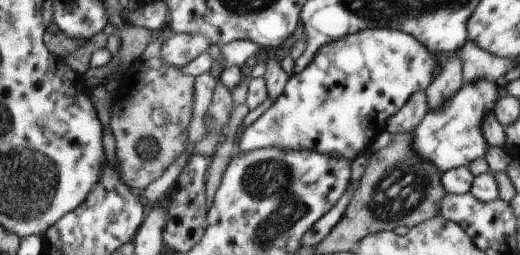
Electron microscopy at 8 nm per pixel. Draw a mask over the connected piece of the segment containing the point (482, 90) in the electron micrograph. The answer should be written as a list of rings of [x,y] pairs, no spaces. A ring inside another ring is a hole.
[[[478,79],[463,83],[438,111],[428,110],[424,119],[414,128],[410,137],[412,151],[441,172],[468,166],[476,157],[483,157],[488,150],[488,144],[481,130],[482,119],[486,111],[493,111],[494,101],[496,85],[492,81]]]

